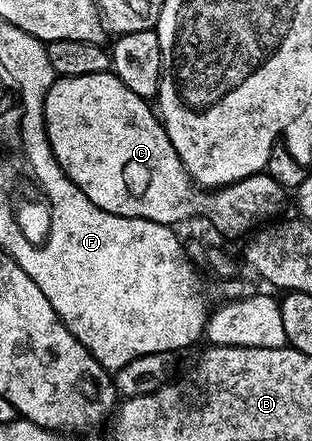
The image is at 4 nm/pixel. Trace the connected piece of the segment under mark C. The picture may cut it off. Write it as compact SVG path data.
M111 70L90 73L86 77L57 78L50 93L46 93L44 124L52 155L66 177L78 185L78 189L82 189L82 193L86 193L86 197L98 205L98 209L106 209L106 213L169 225L177 225L183 219L192 219L195 215L205 215L218 234L223 237L241 237L275 220L284 207L286 189L267 173L251 175L229 187L209 191L197 187L186 173L174 145L170 145L170 137L153 104L138 97L138 93L126 89L126 85L122 85L122 81L118 81Z

